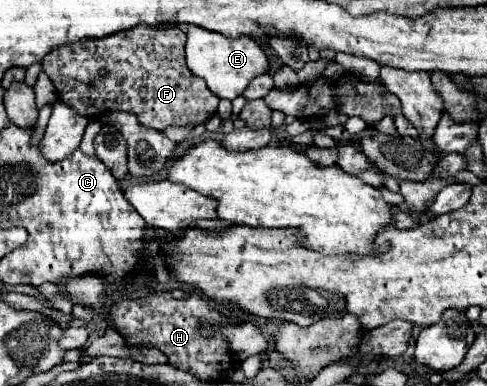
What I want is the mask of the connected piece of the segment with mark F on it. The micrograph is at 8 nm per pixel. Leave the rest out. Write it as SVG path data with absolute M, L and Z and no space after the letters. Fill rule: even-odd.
M135 25L133 29L113 33L101 39L81 39L77 43L61 45L43 57L43 71L51 77L57 87L59 99L77 107L91 121L101 119L111 111L129 111L139 115L141 123L153 129L167 129L169 125L203 123L217 113L219 99L203 79L197 79L185 65L185 31L179 25Z

